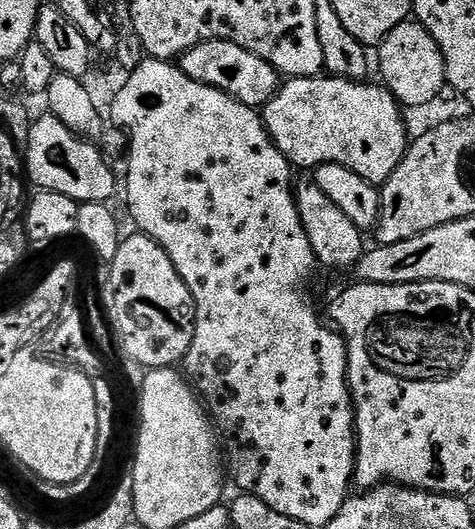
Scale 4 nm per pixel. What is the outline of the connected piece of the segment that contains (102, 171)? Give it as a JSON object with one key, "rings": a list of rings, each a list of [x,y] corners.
{"rings":[[[51,115],[38,116],[31,122],[29,127],[29,145],[23,150],[22,160],[26,166],[26,177],[29,182],[36,184],[37,190],[46,193],[66,195],[78,203],[85,201],[111,202],[116,196],[116,173],[108,166],[106,158],[100,154],[99,144],[85,139],[79,133],[75,133],[66,123]]]}

